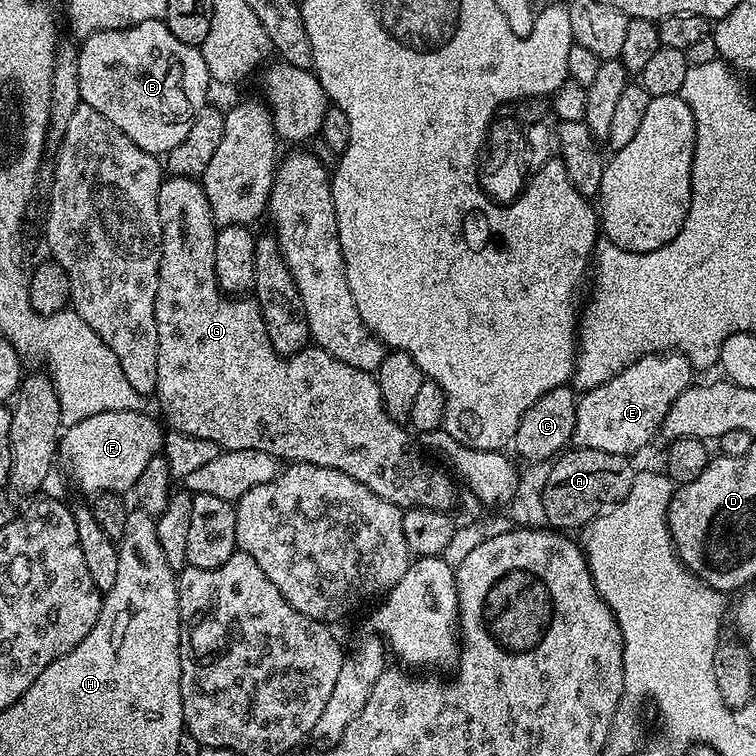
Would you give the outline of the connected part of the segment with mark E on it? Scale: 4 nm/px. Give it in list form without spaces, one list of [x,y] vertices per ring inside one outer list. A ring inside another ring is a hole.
[[[661,352],[654,356],[641,356],[621,372],[614,374],[606,383],[591,388],[576,401],[576,421],[572,434],[572,444],[577,448],[602,450],[606,454],[631,457],[632,452],[640,452],[660,431],[660,423],[666,418],[670,406],[694,383],[694,369],[690,361],[680,352]]]

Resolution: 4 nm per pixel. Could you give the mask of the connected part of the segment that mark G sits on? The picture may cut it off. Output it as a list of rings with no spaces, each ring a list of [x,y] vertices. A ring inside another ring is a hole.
[[[169,175],[161,179],[158,190],[158,218],[160,219],[160,269],[158,270],[158,294],[154,302],[154,314],[158,326],[158,382],[154,396],[155,399],[160,399],[160,408],[165,416],[163,419],[165,421],[168,419],[175,431],[190,434],[194,438],[206,438],[206,442],[214,442],[225,452],[262,450],[262,454],[275,456],[280,462],[337,468],[342,470],[342,474],[350,474],[350,478],[362,482],[362,486],[374,490],[378,498],[386,498],[386,502],[398,506],[401,510],[429,508],[451,513],[452,507],[456,504],[457,488],[453,477],[443,467],[437,466],[431,459],[426,458],[425,453],[418,447],[413,433],[405,425],[394,422],[394,418],[386,414],[382,394],[378,390],[378,382],[373,373],[363,372],[354,366],[346,366],[346,362],[334,358],[326,350],[315,346],[306,347],[293,356],[279,356],[266,334],[266,322],[262,322],[262,310],[257,306],[255,299],[233,298],[220,291],[218,278],[214,274],[214,242],[218,225],[212,218],[210,202],[206,202],[203,183],[191,176]]]

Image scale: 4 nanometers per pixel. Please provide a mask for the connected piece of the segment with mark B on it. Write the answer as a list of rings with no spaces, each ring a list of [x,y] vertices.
[[[147,20],[129,28],[94,32],[83,37],[76,57],[81,101],[98,110],[106,122],[118,126],[134,146],[146,150],[151,156],[160,158],[174,150],[174,146],[190,134],[194,118],[209,103],[210,81],[199,47],[178,42],[164,20]]]

